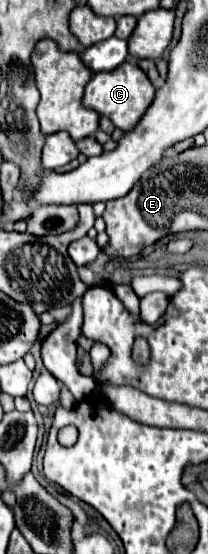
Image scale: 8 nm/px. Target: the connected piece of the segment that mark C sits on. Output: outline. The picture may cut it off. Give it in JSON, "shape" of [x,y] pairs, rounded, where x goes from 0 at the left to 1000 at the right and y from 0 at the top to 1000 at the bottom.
{"shape":[[[620,110],[601,117],[572,117],[543,128],[457,132],[438,139],[438,146],[418,150],[399,186],[409,186],[409,193],[457,197],[476,208],[514,208],[553,222],[553,229],[572,229],[591,236],[630,236],[678,218],[697,200],[726,193],[736,175],[745,175],[745,161],[736,161],[716,139],[678,128],[678,121],[659,114]]]}

